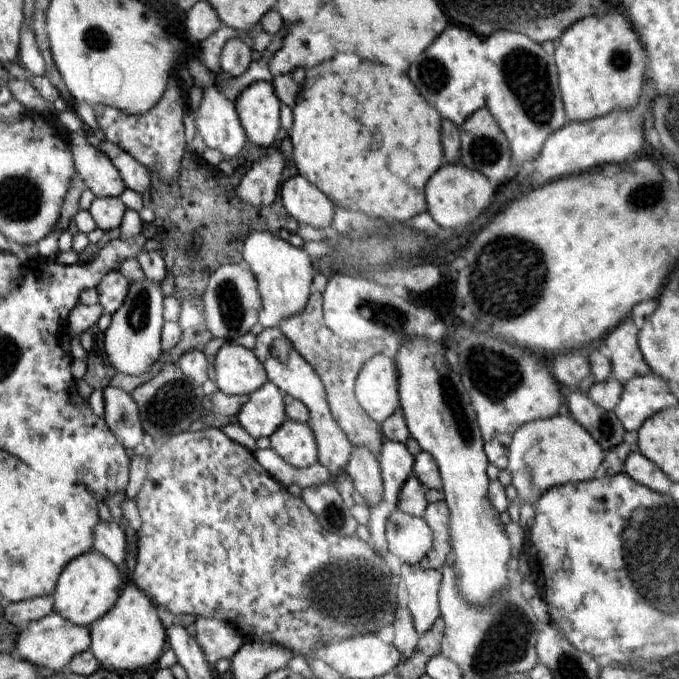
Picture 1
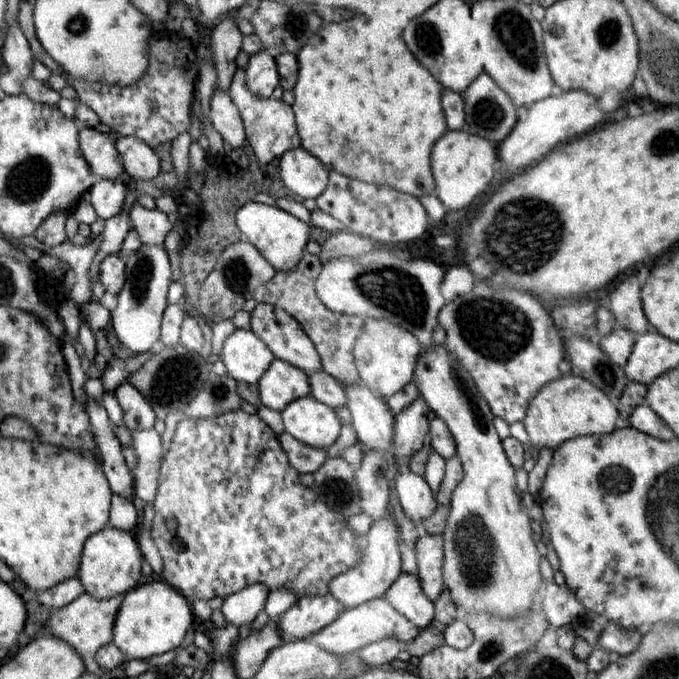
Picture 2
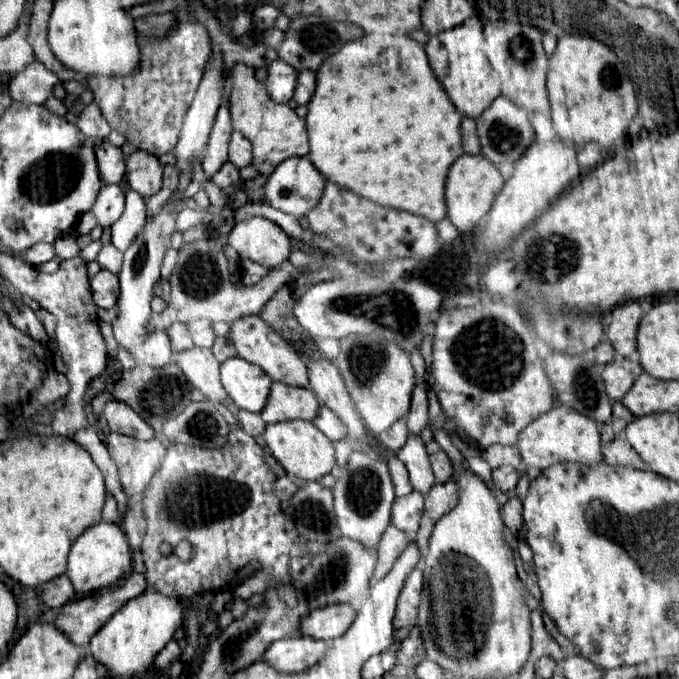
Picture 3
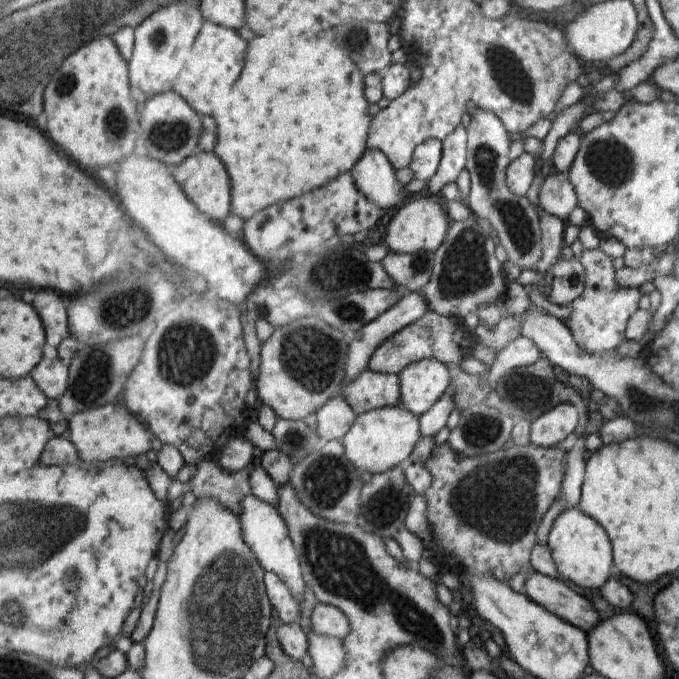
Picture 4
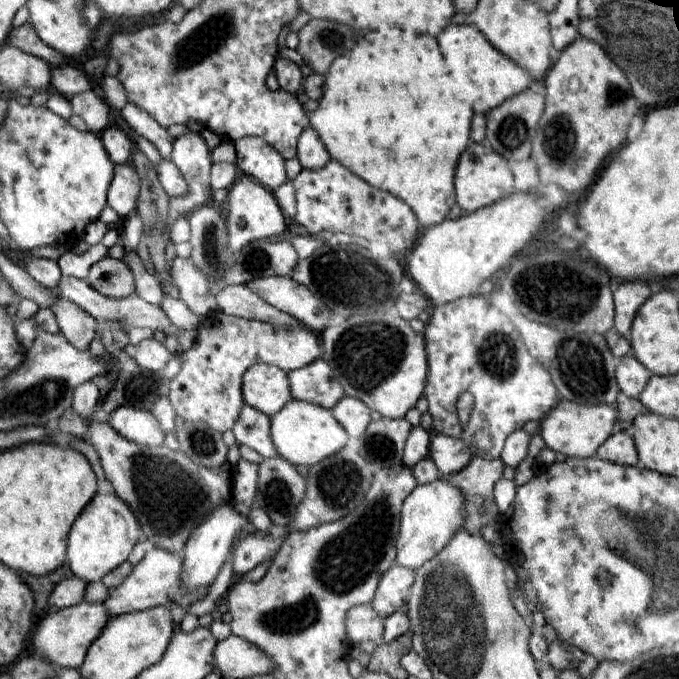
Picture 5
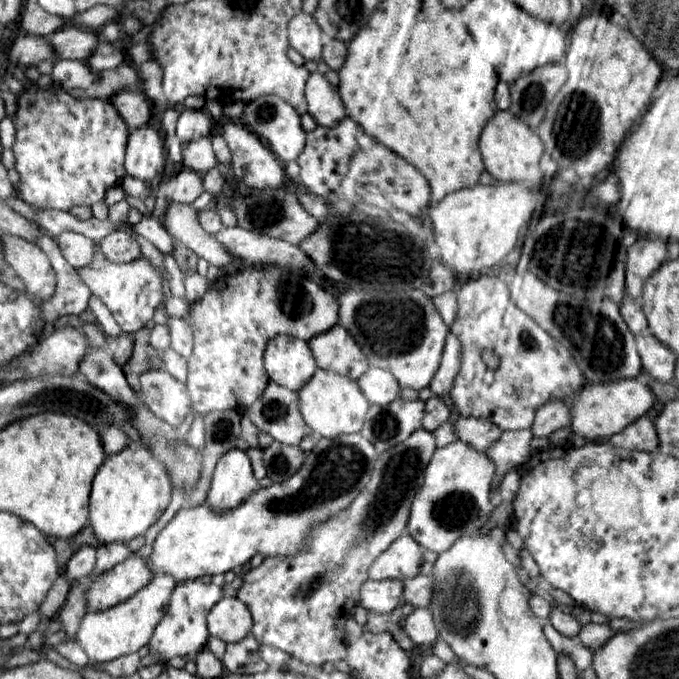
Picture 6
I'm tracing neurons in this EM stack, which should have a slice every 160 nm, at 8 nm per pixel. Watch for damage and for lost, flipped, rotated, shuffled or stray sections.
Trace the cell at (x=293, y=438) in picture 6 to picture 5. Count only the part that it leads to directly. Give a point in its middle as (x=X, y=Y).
(x=252, y=429)

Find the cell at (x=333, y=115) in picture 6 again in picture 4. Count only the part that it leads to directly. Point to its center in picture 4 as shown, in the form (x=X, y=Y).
(x=374, y=177)

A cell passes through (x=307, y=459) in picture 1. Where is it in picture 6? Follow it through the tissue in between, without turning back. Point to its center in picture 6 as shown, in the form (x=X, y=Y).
(x=331, y=405)

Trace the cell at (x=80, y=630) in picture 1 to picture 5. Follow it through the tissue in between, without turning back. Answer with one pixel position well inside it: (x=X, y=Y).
(x=155, y=582)

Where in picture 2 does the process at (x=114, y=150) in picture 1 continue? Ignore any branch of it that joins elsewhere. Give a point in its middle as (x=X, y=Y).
(x=139, y=160)

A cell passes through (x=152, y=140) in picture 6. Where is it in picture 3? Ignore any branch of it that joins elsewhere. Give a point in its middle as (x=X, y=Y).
(x=110, y=207)

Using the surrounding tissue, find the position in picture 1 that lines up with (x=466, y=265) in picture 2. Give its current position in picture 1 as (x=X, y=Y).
(x=464, y=296)

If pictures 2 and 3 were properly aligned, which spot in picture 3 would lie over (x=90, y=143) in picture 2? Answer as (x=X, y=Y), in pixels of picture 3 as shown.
(x=92, y=157)

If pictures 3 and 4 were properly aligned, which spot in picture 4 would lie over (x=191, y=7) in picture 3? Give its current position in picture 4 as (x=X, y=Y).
(x=490, y=9)

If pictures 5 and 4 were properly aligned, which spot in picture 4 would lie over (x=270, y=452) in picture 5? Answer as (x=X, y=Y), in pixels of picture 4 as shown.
(x=408, y=452)

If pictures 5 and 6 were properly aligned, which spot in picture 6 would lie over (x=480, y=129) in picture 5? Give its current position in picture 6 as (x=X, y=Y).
(x=500, y=102)

